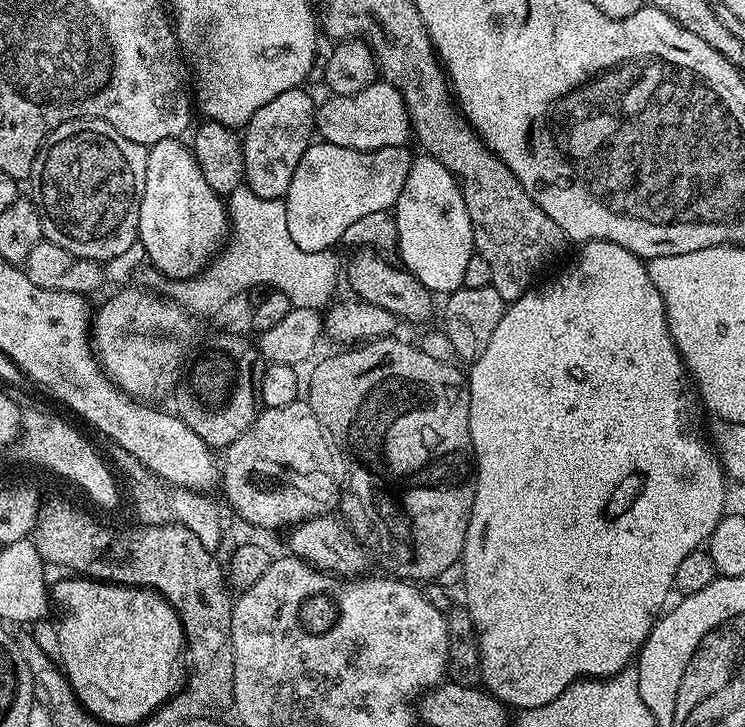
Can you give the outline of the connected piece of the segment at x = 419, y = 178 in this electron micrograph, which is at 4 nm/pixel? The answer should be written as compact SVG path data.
M417 155L406 174L406 186L398 194L394 215L398 230L396 252L402 267L433 294L451 294L464 287L466 266L476 252L476 243L460 182L454 173L433 156Z

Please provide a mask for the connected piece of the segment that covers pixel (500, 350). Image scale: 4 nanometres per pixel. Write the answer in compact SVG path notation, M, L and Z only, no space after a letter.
M590 240L579 245L580 253L573 258L572 264L564 268L564 273L557 280L552 280L549 284L533 287L524 293L523 296L511 301L505 307L502 322L498 322L498 330L494 330L494 338L490 338L490 346L482 350L482 354L477 360L471 361L472 372L467 373L468 389L470 390L470 438L472 439L472 451L474 453L474 475L476 478L476 493L474 494L474 506L468 519L468 529L466 530L466 542L464 543L464 554L462 557L462 589L464 588L463 603L468 609L470 618L476 627L476 641L480 647L480 678L479 683L487 690L491 696L496 696L503 704L509 706L546 706L546 702L554 702L562 690L566 690L576 680L581 678L607 678L617 676L623 672L637 659L640 647L646 642L650 630L656 625L662 613L665 611L664 603L668 600L668 595L673 595L674 574L678 566L682 563L682 558L690 554L696 548L704 548L708 539L714 534L714 526L718 526L720 519L726 514L724 508L724 484L726 485L726 473L720 466L720 457L710 447L709 441L692 432L692 404L688 401L688 388L680 379L686 376L684 360L680 357L680 352L676 348L676 343L672 340L672 335L668 329L668 319L666 310L662 302L662 294L658 294L658 286L650 282L648 265L641 257L635 256L630 250L618 246L614 242L605 240Z

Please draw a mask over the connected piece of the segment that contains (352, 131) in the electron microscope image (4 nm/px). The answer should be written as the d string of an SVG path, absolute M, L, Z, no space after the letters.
M377 82L358 90L353 96L329 95L324 105L314 112L314 128L321 141L334 148L353 148L359 152L373 152L379 148L399 148L410 140L408 106L394 86Z

